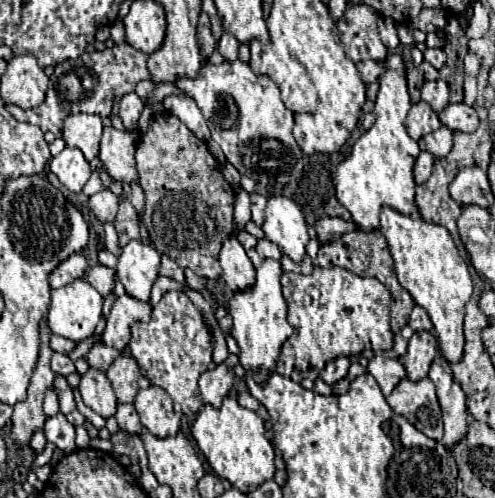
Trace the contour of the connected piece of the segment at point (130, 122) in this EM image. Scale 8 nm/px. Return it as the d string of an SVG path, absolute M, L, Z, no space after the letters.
M128 93L128 95L122 97L122 101L120 101L120 113L118 115L120 115L120 119L122 119L122 123L124 123L124 127L128 131L136 129L142 109L144 109L144 103L142 103L142 99L136 93Z

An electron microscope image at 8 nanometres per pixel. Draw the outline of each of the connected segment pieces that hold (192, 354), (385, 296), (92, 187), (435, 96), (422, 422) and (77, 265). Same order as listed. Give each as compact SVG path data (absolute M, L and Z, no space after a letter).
M166 291L160 303L154 305L150 321L136 321L130 329L132 339L128 351L140 367L140 375L144 375L150 385L162 387L172 397L176 413L198 413L204 405L198 391L198 377L212 361L212 335L190 297L184 291Z
M314 267L310 275L294 275L300 279L296 303L298 323L292 337L284 343L276 371L292 381L314 381L326 363L338 357L356 357L366 347L372 351L388 351L394 345L390 329L390 291L378 279L362 279L340 267Z
M94 159L92 163L90 163L90 167L92 167L92 175L90 175L90 179L88 179L88 183L84 185L84 195L94 195L94 193L98 193L98 191L102 191L102 189L110 189L112 193L114 193L114 189L116 189L116 185L102 185L102 181L100 181L100 173L98 173L98 159Z
M426 81L422 87L422 101L426 101L434 113L442 113L442 109L448 105L448 85L446 81Z
M428 377L418 383L402 379L386 401L394 413L406 417L426 437L442 441L442 413L434 393L434 383Z
M72 253L66 261L62 261L62 263L50 273L48 283L50 283L52 289L62 287L62 285L68 285L70 281L84 277L86 269L88 269L88 263L86 263L84 255L80 255L80 253Z

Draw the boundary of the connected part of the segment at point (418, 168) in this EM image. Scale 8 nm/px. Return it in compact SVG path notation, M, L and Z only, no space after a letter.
M422 151L416 159L416 165L414 165L414 177L416 177L416 183L422 185L430 179L432 175L432 169L434 169L434 155L428 153L428 151Z

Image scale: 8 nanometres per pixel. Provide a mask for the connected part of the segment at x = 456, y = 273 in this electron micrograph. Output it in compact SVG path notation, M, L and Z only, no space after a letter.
M384 207L380 215L380 231L388 241L388 249L394 257L394 269L398 283L412 295L416 305L422 305L434 323L440 357L448 363L458 363L464 355L464 307L472 297L472 277L466 261L460 257L450 233L422 219L406 217L394 209Z

